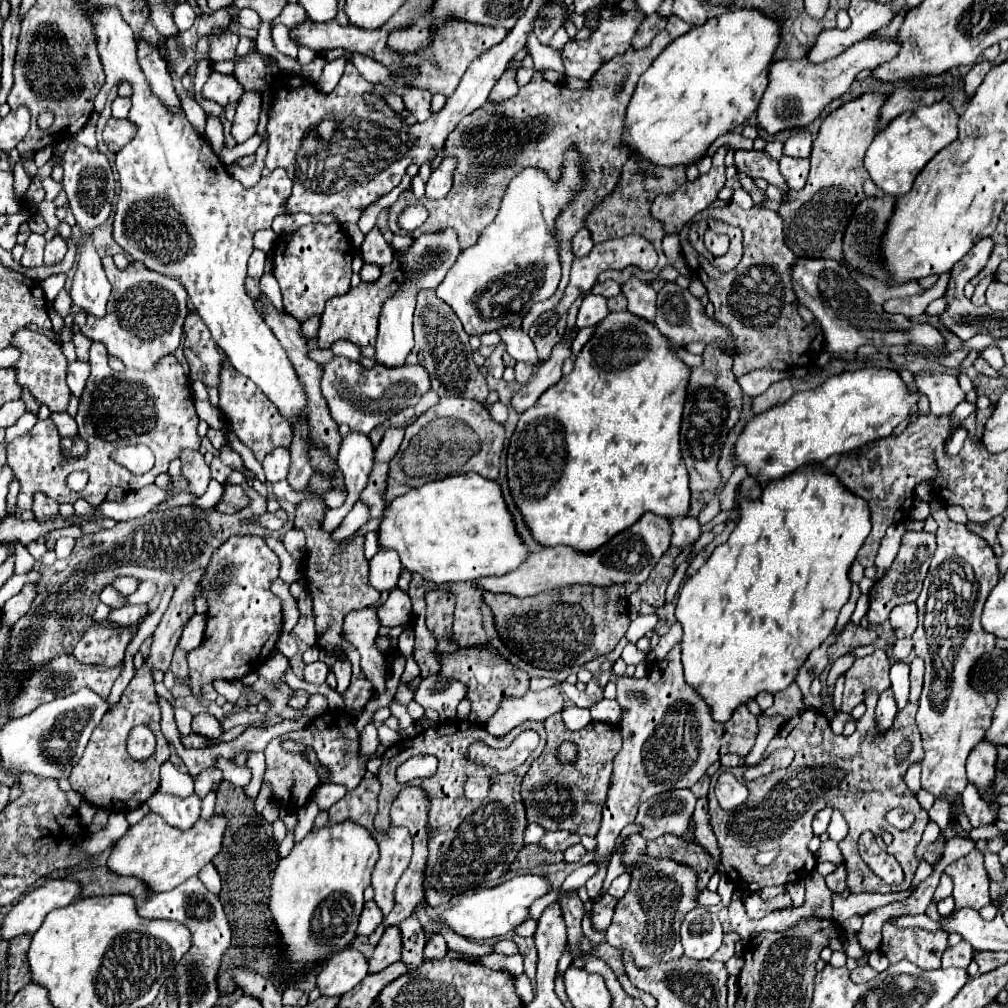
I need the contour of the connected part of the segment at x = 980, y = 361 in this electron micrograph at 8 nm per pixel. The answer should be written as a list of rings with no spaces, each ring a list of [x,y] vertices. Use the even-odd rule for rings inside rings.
[[[979,357],[974,361],[973,364],[974,367],[976,367],[976,370],[981,373],[984,374],[988,377],[992,377],[992,378],[999,378],[999,377],[1004,377],[1004,375],[1002,375],[1000,373],[1000,371],[995,370],[994,368],[992,368],[983,358]]]

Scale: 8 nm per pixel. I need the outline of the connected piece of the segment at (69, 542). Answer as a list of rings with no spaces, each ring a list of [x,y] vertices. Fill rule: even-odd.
[[[61,537],[59,538],[54,546],[54,551],[56,553],[57,559],[65,559],[70,556],[73,548],[76,544],[76,540],[71,537]]]

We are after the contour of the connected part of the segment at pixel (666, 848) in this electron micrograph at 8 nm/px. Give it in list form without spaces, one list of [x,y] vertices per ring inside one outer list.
[[[664,835],[658,839],[648,841],[648,855],[650,857],[666,857],[676,863],[682,863],[686,867],[692,867],[698,873],[696,887],[699,890],[705,889],[708,881],[716,873],[716,865],[708,853],[698,843],[686,843],[682,837],[676,835]]]

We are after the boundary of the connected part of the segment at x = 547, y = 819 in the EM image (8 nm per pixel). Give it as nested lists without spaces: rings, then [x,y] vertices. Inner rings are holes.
[[[556,713],[552,717],[546,719],[546,733],[548,733],[548,743],[540,755],[540,759],[534,761],[534,767],[528,769],[528,773],[524,775],[522,781],[522,801],[526,807],[526,817],[530,823],[538,823],[542,825],[546,831],[572,831],[578,835],[590,835],[596,837],[598,829],[600,829],[600,819],[602,819],[602,807],[606,801],[606,791],[610,785],[610,773],[612,773],[612,759],[614,755],[620,751],[622,747],[622,735],[618,725],[614,723],[602,723],[602,721],[590,721],[586,727],[582,727],[580,731],[570,731],[564,721],[562,715]],[[564,741],[572,741],[578,747],[578,755],[574,763],[562,763],[558,759],[558,749]]]

